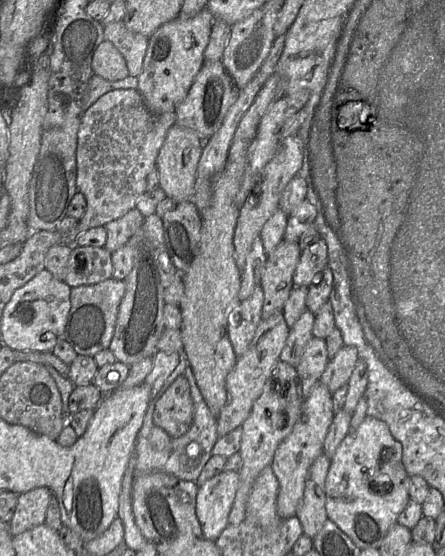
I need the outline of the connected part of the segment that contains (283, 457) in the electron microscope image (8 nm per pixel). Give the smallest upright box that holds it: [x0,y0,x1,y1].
[272,382,334,519]

